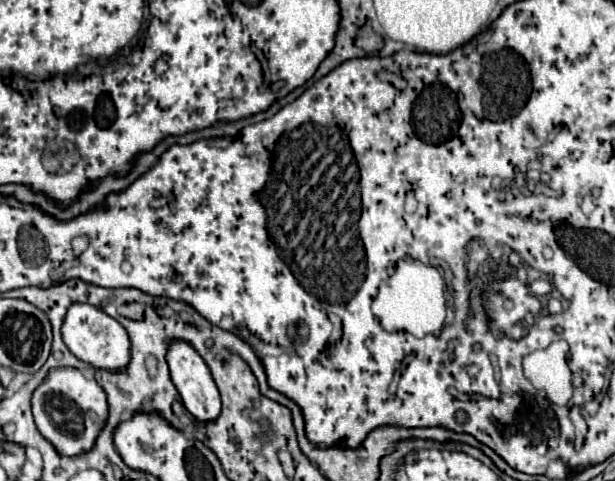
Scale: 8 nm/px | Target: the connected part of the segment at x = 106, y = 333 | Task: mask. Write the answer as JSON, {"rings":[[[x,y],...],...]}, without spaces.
{"rings":[[[74,302],[68,306],[68,312],[62,322],[62,338],[64,344],[70,348],[70,352],[88,362],[94,368],[110,368],[110,370],[122,370],[128,364],[130,358],[130,340],[126,330],[106,312],[92,304],[80,304]]]}

